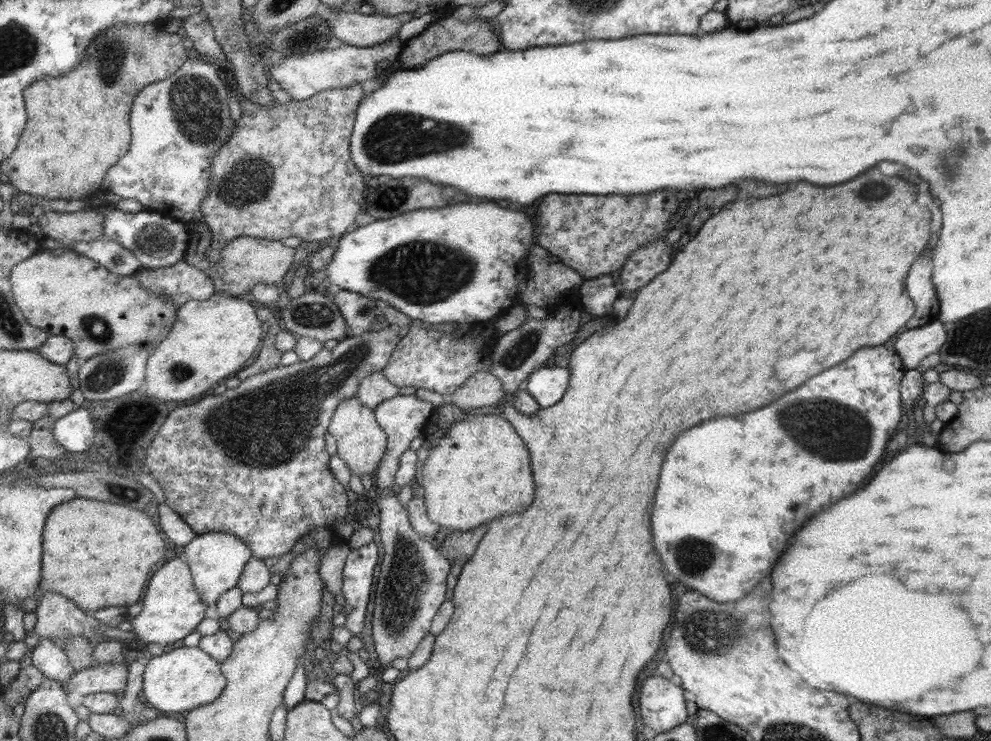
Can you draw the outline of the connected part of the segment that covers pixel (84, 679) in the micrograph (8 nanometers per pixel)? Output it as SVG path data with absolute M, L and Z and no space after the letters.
M108 663L76 673L66 686L68 692L78 693L85 698L99 693L117 695L128 689L130 675L130 666Z

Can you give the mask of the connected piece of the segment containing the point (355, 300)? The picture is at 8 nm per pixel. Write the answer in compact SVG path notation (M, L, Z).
M341 290L335 297L344 320L346 320L349 334L366 334L370 332L370 325L377 313L376 302L362 294Z

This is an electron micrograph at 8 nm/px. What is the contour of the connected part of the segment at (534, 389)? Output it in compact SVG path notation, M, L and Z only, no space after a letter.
M543 366L526 380L523 389L539 402L541 408L554 406L567 394L571 371L568 367L549 368Z

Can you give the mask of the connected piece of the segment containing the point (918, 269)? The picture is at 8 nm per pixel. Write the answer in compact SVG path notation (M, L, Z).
M922 258L920 262L916 262L916 266L912 266L912 274L908 274L908 292L916 302L916 318L908 322L908 328L930 324L940 314L932 268L935 268L932 266L932 260Z

